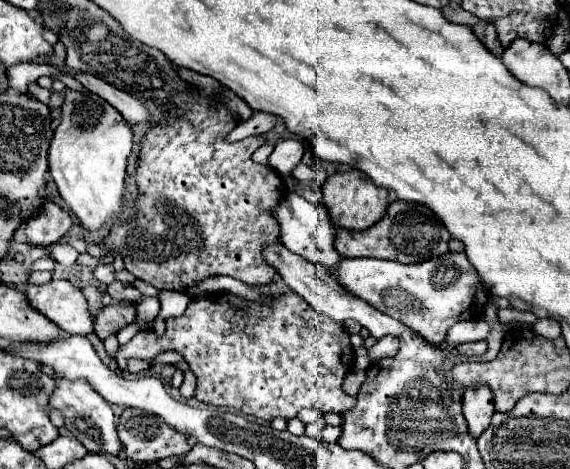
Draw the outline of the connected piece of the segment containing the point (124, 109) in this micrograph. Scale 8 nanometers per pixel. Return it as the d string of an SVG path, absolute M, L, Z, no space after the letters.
M78 73L76 75L76 81L80 81L88 91L100 95L104 101L108 101L114 109L118 109L118 113L130 123L130 125L136 125L136 123L142 123L142 121L148 121L148 111L146 107L134 99L132 95L128 95L126 91L120 91L112 85L108 85L106 81L94 77L94 75L88 75L88 73Z

